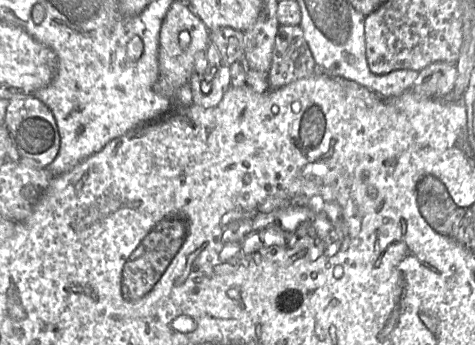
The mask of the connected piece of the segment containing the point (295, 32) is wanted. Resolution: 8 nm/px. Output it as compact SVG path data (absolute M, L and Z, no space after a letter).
M280 25L268 72L269 90L278 90L318 71L299 25Z

